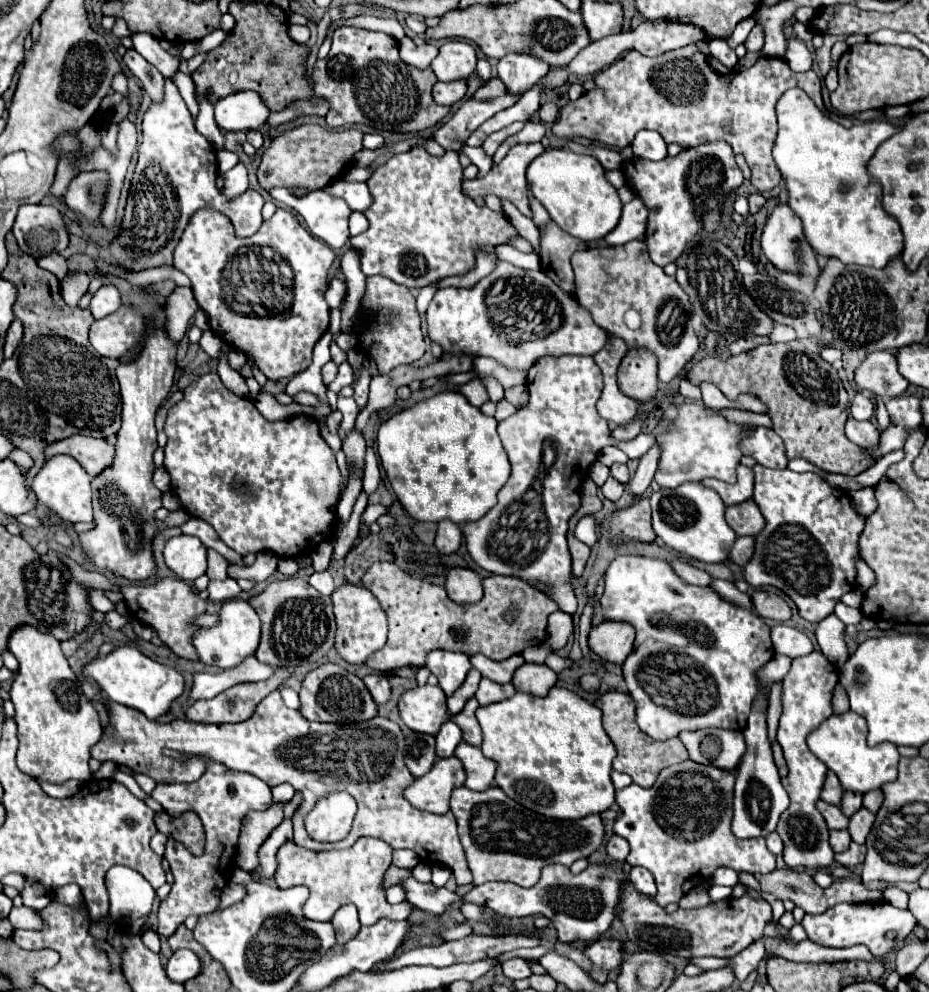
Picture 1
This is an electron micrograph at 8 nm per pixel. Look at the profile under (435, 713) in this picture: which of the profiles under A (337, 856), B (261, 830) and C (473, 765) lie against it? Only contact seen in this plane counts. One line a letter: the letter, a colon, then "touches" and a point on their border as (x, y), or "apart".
A: apart
B: apart
C: apart

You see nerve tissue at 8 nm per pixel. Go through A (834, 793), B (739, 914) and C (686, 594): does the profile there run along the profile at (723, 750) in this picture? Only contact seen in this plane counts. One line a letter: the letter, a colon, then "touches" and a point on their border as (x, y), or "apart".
A: apart
B: apart
C: touches (708, 727)

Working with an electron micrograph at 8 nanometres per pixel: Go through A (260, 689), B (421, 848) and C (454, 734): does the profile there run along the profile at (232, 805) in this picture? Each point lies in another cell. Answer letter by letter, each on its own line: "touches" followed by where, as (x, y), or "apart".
A: apart
B: touches (221, 763)
C: apart

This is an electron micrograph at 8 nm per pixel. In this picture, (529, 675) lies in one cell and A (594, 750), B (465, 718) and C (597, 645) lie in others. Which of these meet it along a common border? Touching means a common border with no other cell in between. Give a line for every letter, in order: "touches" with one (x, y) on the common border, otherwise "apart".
A: touches (537, 695)
B: apart
C: apart

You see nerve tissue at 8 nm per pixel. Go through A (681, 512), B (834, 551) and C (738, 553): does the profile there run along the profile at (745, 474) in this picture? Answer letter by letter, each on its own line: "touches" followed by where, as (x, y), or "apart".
A: touches (715, 491)
B: touches (753, 483)
C: apart

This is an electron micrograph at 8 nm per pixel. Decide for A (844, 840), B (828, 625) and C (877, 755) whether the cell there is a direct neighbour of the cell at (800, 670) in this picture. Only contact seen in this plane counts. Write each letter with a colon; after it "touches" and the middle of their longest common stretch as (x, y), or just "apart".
A: touches (829, 843)
B: touches (828, 659)
C: touches (809, 748)

